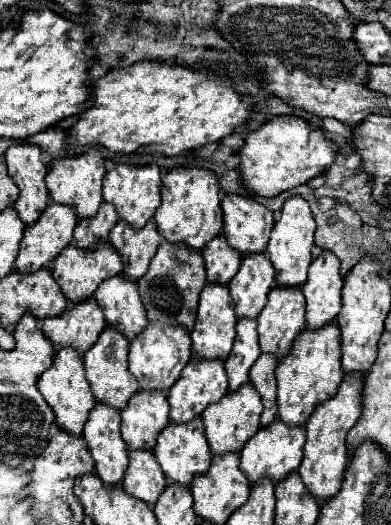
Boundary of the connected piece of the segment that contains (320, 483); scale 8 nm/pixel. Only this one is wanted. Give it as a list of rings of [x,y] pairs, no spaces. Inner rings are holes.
[[[345,375],[345,381],[339,385],[337,395],[331,401],[321,403],[309,423],[307,423],[307,443],[305,443],[305,455],[299,467],[299,475],[303,479],[305,489],[321,503],[335,497],[343,483],[343,473],[347,467],[347,447],[345,437],[347,431],[355,425],[359,419],[361,409],[361,387],[363,387],[363,375]]]

